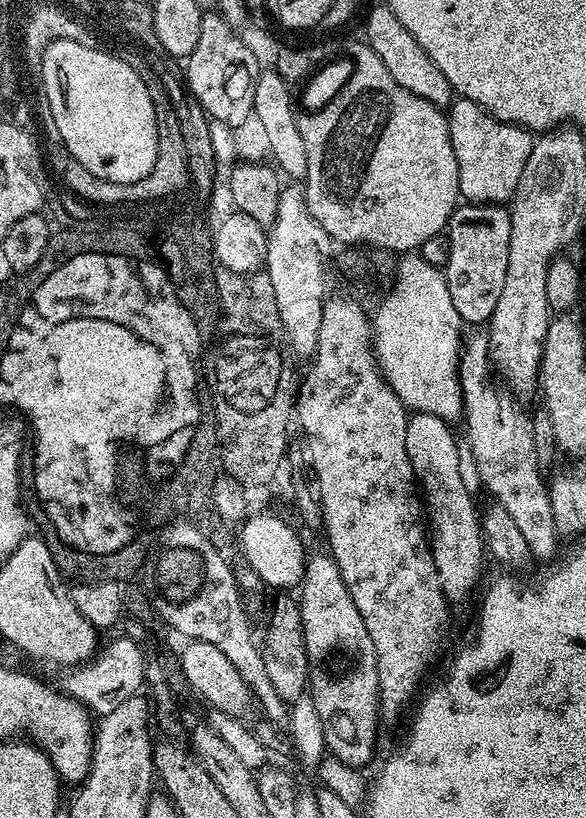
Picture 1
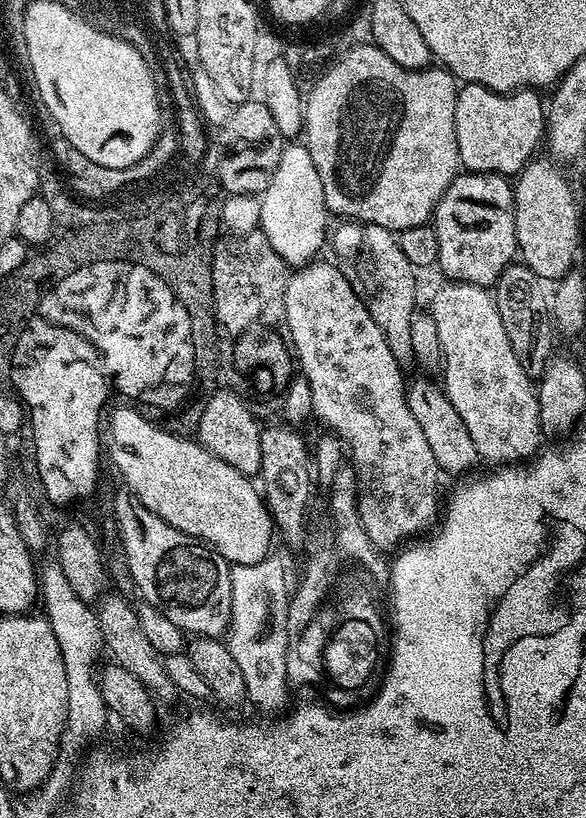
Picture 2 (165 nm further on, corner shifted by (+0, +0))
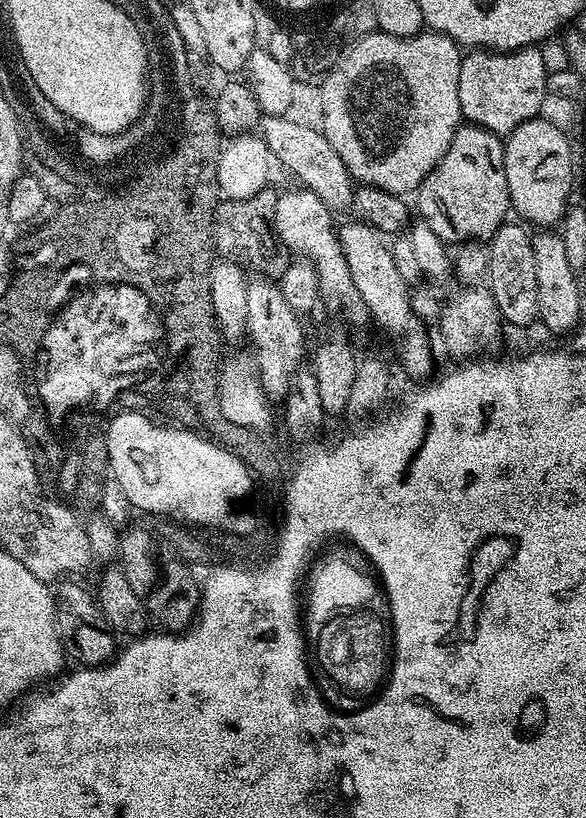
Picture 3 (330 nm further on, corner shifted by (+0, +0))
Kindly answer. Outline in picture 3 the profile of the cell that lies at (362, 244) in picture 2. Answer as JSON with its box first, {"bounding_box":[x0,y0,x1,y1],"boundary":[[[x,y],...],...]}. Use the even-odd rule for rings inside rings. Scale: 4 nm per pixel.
{"bounding_box":[262,117,355,212],"boundary":[[[275,117],[267,121],[265,126],[262,135],[273,159],[279,165],[284,164],[299,179],[297,181],[303,187],[316,193],[329,211],[338,212],[355,203],[354,182],[345,168],[345,163],[330,146],[329,140],[318,132],[317,127],[292,122],[290,118],[283,117]]]}

